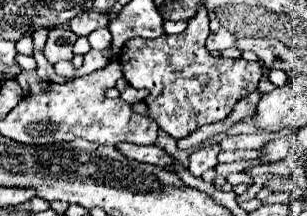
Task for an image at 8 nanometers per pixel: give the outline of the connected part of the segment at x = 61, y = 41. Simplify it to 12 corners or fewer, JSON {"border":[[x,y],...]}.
{"border":[[51,28],[45,58],[51,64],[73,60],[77,36],[69,28]]}

